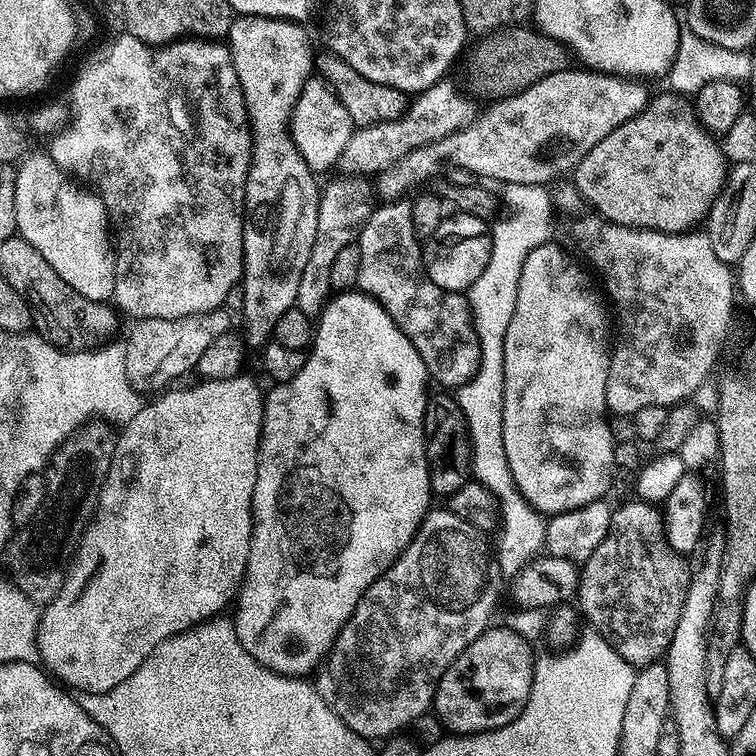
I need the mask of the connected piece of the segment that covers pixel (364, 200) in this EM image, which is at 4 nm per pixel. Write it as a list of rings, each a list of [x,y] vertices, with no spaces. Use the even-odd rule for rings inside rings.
[[[335,178],[327,185],[323,185],[320,193],[320,209],[318,210],[318,230],[314,234],[314,247],[310,250],[310,258],[306,258],[306,267],[302,269],[302,278],[298,281],[298,294],[296,295],[296,308],[302,314],[313,318],[319,317],[325,304],[333,295],[330,286],[330,270],[334,267],[334,257],[345,246],[357,243],[360,231],[374,208],[373,191],[364,178]]]

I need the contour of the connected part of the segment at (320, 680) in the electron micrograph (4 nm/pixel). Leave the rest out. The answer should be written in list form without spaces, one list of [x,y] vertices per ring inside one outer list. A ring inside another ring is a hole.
[[[433,507],[406,550],[362,594],[354,614],[342,626],[323,664],[314,676],[318,694],[359,736],[380,742],[403,733],[433,707],[436,687],[452,663],[493,623],[492,611],[500,596],[497,565],[488,557],[488,540],[470,522],[447,507]]]

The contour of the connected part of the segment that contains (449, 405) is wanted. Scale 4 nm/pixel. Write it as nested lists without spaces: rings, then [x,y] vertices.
[[[429,395],[424,411],[424,445],[428,459],[428,473],[432,495],[447,498],[458,494],[462,486],[470,483],[472,476],[472,439],[468,433],[468,423],[464,411],[458,406],[455,395]]]

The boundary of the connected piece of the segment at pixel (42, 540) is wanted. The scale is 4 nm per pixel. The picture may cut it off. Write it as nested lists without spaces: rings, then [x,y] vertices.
[[[93,418],[61,442],[43,469],[46,498],[33,523],[17,527],[2,545],[4,568],[14,587],[38,606],[48,604],[62,590],[64,575],[76,554],[76,547],[96,514],[100,488],[110,470],[116,449],[113,425]]]

